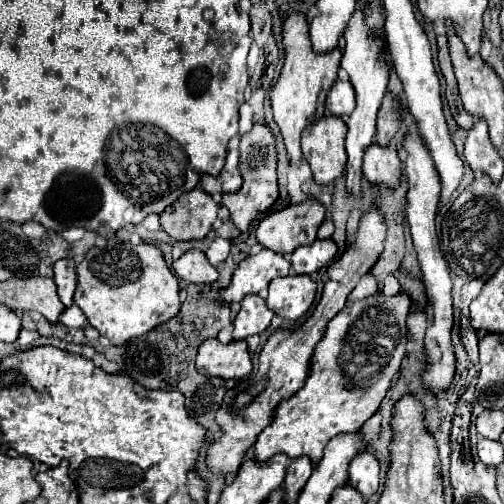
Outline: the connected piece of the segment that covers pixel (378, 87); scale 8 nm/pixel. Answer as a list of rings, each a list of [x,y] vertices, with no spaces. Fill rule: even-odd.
[[[357,8],[353,20],[349,22],[349,28],[345,30],[345,40],[347,40],[347,46],[345,46],[345,52],[343,52],[341,68],[347,70],[349,80],[351,80],[353,88],[355,88],[355,96],[357,96],[357,108],[353,110],[353,114],[347,120],[349,132],[347,132],[345,146],[347,146],[349,162],[347,162],[347,170],[345,170],[345,188],[347,188],[349,196],[361,198],[361,176],[363,176],[361,164],[363,164],[363,154],[369,148],[369,144],[373,144],[373,140],[375,140],[375,118],[377,118],[377,110],[381,106],[381,100],[383,100],[383,96],[387,92],[389,68],[379,58],[383,42],[375,40],[371,36],[371,30],[365,28],[365,22],[363,22],[363,16],[361,16],[361,8]]]

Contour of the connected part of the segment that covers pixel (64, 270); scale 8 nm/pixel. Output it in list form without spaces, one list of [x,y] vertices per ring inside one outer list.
[[[57,260],[55,266],[55,284],[57,284],[57,294],[65,306],[73,304],[73,294],[77,288],[77,276],[75,276],[75,262],[73,260]]]

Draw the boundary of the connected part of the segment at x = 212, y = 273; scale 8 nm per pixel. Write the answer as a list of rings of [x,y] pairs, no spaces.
[[[195,248],[185,252],[179,260],[175,260],[173,270],[181,280],[193,282],[193,284],[209,284],[209,282],[215,282],[219,276],[217,270],[209,264],[207,256]]]

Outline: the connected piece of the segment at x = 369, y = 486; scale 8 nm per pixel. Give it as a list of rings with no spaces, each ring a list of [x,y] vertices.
[[[363,450],[349,462],[349,484],[357,488],[365,498],[373,496],[379,488],[379,462],[377,458]]]

